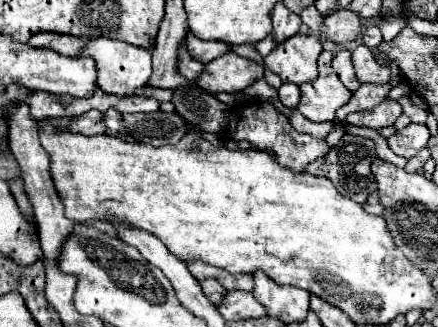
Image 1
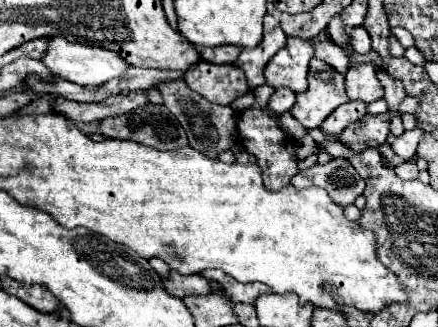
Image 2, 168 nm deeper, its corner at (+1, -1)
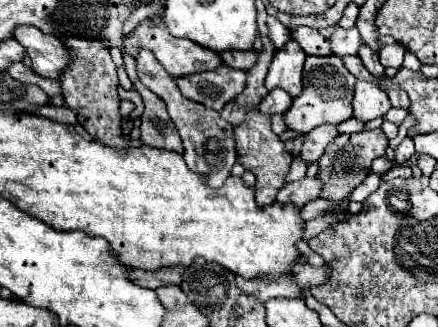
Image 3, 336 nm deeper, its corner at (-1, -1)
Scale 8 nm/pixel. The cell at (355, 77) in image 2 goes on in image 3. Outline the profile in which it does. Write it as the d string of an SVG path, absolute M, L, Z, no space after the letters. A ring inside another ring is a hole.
M357 82L355 96L353 96L353 116L361 122L369 122L373 118L381 118L391 108L387 94L371 84L371 82Z

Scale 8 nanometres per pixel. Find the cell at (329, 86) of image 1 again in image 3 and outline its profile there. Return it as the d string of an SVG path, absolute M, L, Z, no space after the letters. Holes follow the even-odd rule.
M307 56L303 70L303 92L293 98L291 108L283 114L287 130L295 130L301 134L311 132L323 124L341 124L353 116L351 100L357 78L343 66L339 56Z

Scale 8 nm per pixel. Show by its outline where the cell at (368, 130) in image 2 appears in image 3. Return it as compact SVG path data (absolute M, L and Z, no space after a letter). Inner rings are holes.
M371 130L371 132L355 132L355 134L341 134L337 136L327 148L325 154L319 158L319 172L317 178L323 182L321 186L321 198L329 200L335 204L335 208L331 208L329 212L325 212L325 216L333 216L333 218L341 218L347 220L345 216L349 214L349 210L341 210L341 202L347 200L351 196L351 192L365 180L365 176L371 172L371 162L379 156L383 156L387 150L387 138L383 134L383 130Z

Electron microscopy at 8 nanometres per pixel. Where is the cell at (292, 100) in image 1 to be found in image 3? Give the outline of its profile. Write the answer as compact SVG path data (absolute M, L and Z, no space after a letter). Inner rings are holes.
M271 90L261 102L259 102L259 112L263 114L283 114L291 104L291 96L285 90Z

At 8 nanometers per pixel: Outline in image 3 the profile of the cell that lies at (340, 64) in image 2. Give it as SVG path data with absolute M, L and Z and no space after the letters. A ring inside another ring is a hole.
M299 26L297 30L291 30L291 38L299 42L305 54L315 54L315 56L329 56L329 40L317 32L315 28Z

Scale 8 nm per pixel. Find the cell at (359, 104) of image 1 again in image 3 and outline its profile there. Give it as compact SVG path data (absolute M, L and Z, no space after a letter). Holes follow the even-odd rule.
M325 124L325 126L317 126L313 132L303 136L303 148L299 158L305 160L307 164L313 164L321 158L321 154L325 152L325 146L337 136L337 128L333 124Z

